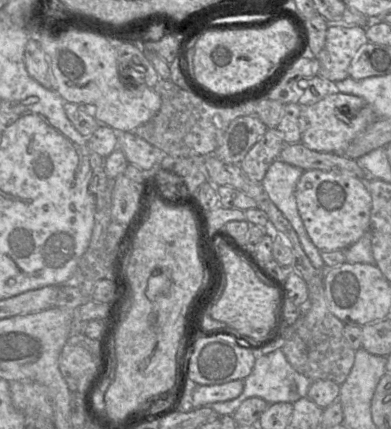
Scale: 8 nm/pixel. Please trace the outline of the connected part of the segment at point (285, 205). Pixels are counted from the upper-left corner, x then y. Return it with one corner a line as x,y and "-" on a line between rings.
278,158
268,168
261,184
271,201
293,226
312,265
317,270
325,270
321,251
311,241
297,208
296,185
304,171
307,170
292,166

